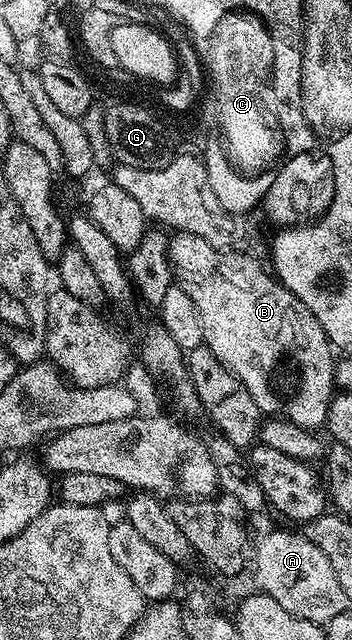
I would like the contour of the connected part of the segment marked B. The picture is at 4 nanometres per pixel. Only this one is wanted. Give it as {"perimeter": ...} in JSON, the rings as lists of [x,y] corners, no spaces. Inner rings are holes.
{"perimeter":[[[175,232],[170,237],[168,255],[173,280],[196,303],[202,328],[202,344],[211,349],[216,359],[248,389],[248,394],[255,401],[262,415],[283,417],[304,429],[318,431],[325,426],[326,412],[330,406],[334,384],[334,366],[336,353],[324,327],[269,272],[262,270],[262,265],[246,251],[223,251],[212,247],[200,235]]]}

